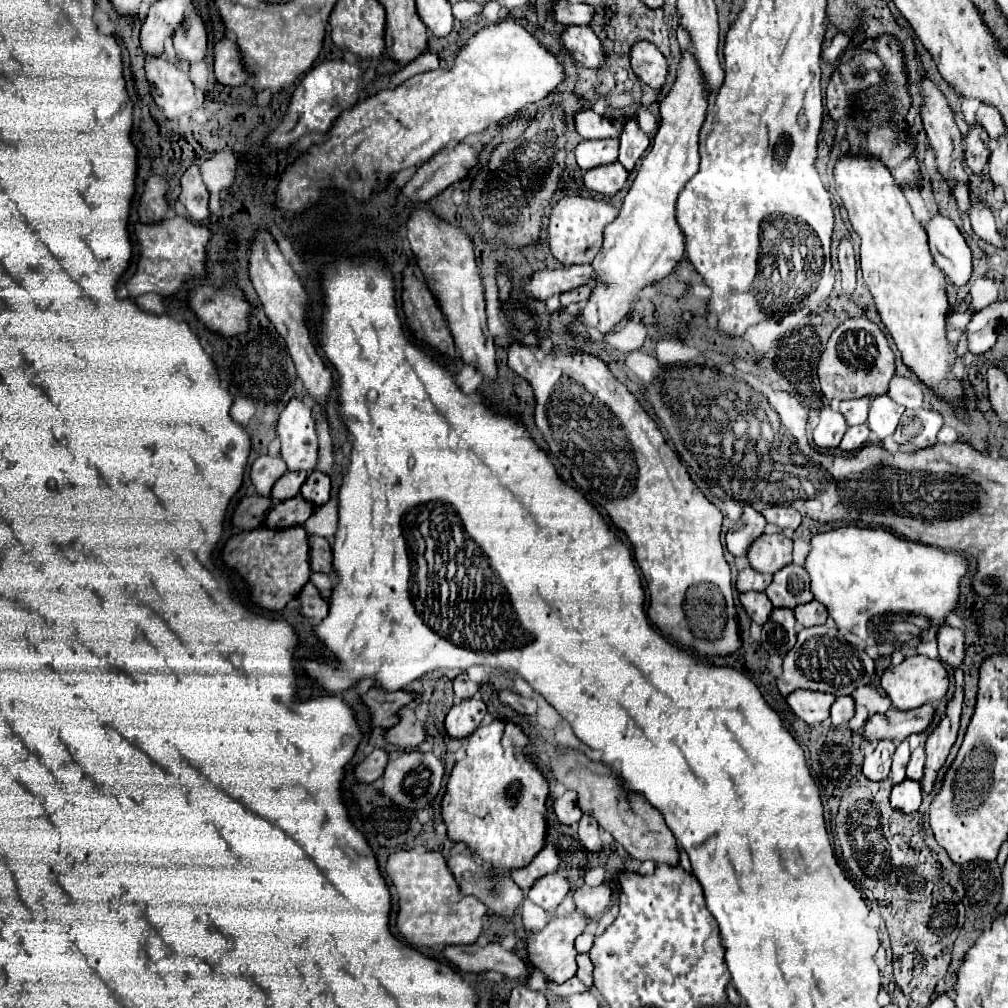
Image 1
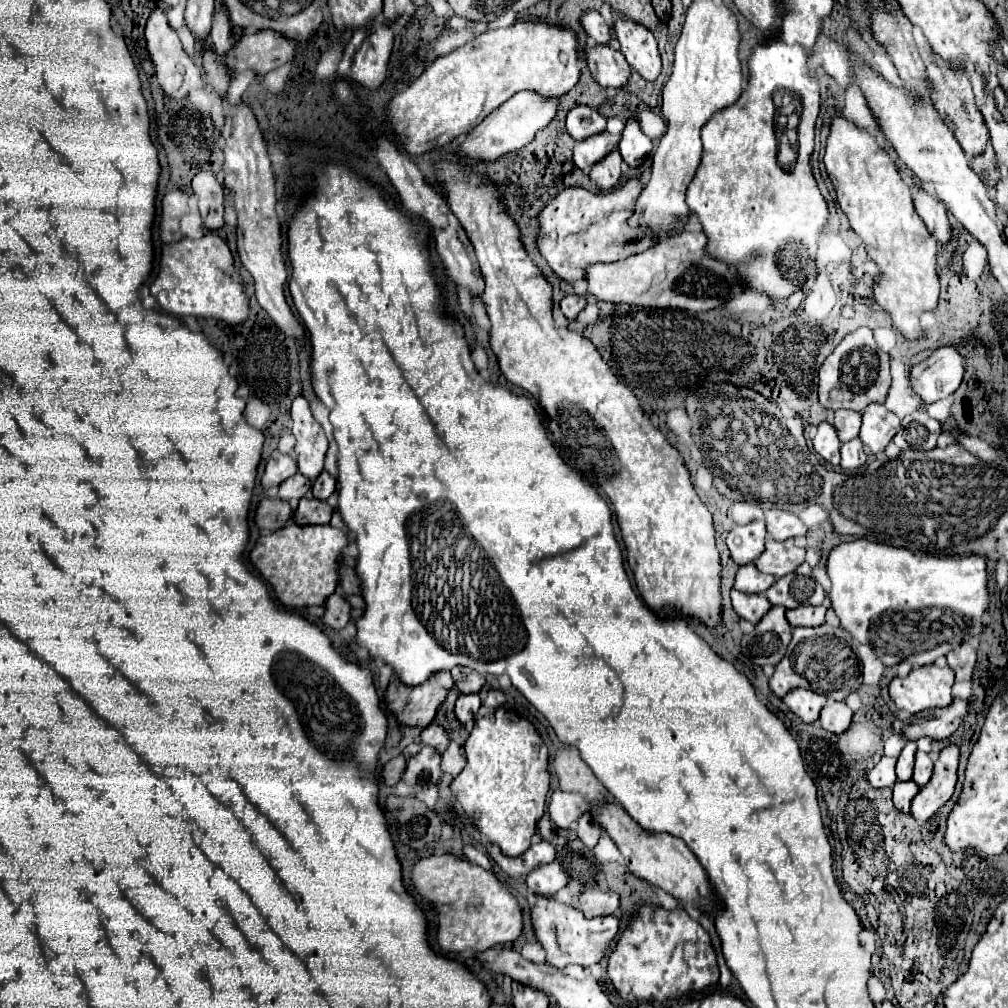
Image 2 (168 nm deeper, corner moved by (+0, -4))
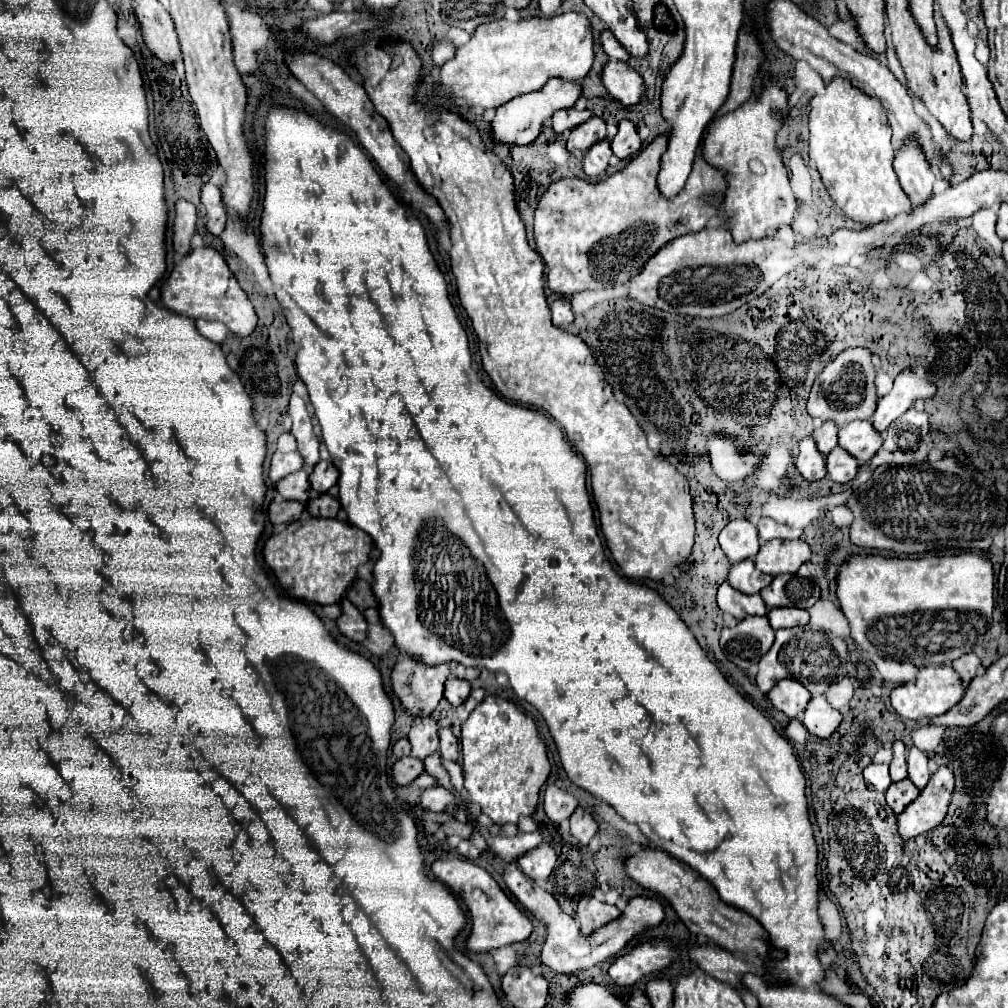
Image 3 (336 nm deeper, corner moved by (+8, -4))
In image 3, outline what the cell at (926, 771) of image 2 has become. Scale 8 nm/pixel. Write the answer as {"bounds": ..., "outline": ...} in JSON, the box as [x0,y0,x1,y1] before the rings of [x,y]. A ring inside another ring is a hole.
{"bounds":[908,746,930,790],"outline":[[[914,746],[908,750],[908,778],[920,790],[924,790],[926,784],[928,784],[928,780],[930,780],[928,756],[924,752],[920,752],[918,748],[914,748]]]}

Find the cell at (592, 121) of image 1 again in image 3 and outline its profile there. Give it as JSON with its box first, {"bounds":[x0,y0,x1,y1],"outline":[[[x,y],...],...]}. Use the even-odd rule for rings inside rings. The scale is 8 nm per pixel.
{"bounds":[552,108,592,134],"outline":[[[574,108],[560,110],[552,116],[552,128],[554,128],[556,134],[562,134],[562,132],[566,132],[570,128],[576,128],[578,124],[586,122],[590,116],[592,116],[590,110],[574,110]]]}

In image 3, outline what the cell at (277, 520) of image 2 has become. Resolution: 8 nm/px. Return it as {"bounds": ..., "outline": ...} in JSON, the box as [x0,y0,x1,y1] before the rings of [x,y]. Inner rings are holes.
{"bounds":[270,500,306,524],"outline":[[[280,500],[278,502],[272,502],[270,504],[270,520],[272,524],[290,524],[290,522],[296,522],[302,512],[306,510],[306,504],[304,502],[290,502],[290,500]]]}

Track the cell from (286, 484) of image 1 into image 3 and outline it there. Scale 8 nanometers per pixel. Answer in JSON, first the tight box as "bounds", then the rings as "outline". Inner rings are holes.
{"bounds":[276,470,310,502],"outline":[[[304,470],[300,472],[294,472],[286,478],[282,478],[278,484],[276,484],[276,490],[282,498],[286,500],[298,500],[298,502],[308,502],[310,498],[310,482],[308,482],[308,476]]]}

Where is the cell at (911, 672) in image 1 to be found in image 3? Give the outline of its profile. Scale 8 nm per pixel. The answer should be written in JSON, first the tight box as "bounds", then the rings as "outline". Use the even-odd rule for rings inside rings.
{"bounds":[890,666,964,720],"outline":[[[940,666],[940,668],[928,668],[928,670],[920,670],[918,678],[914,682],[908,682],[908,684],[902,684],[898,688],[894,688],[890,694],[890,700],[892,700],[892,706],[894,710],[908,718],[908,720],[930,720],[934,716],[940,716],[940,714],[946,714],[952,706],[956,706],[962,696],[964,696],[964,684],[960,680],[960,676],[954,672],[952,666]]]}

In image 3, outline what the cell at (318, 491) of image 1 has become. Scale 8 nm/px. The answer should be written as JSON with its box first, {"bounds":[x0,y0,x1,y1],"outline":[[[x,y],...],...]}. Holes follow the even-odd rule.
{"bounds":[310,460,338,494],"outline":[[[320,460],[316,466],[314,466],[314,472],[310,476],[310,484],[312,484],[312,490],[318,492],[318,494],[324,494],[328,492],[336,482],[338,482],[338,468],[332,464],[332,460]]]}

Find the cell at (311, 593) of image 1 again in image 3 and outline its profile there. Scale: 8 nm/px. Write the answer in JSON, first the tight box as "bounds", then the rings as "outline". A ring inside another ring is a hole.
{"bounds":[336,600,368,642],"outline":[[[342,600],[340,602],[342,606],[342,616],[336,620],[340,632],[344,636],[348,636],[350,640],[356,640],[356,642],[364,642],[366,640],[366,634],[368,634],[368,624],[364,620],[364,614],[362,610],[358,610],[354,604],[350,604],[350,600]]]}

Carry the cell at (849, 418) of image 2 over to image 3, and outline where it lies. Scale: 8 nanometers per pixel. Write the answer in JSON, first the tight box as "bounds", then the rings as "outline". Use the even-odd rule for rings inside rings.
{"bounds":[812,422,838,456],"outline":[[[824,422],[818,430],[812,432],[812,438],[816,442],[818,452],[822,452],[824,456],[828,456],[836,448],[836,444],[838,444],[838,428],[836,428],[836,424]]]}

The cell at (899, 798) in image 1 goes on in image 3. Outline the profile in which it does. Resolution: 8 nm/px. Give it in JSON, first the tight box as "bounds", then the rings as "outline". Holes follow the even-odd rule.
{"bounds":[886,778,920,814],"outline":[[[906,778],[902,782],[894,782],[886,790],[886,802],[894,810],[894,814],[902,814],[908,804],[912,804],[918,798],[920,790]]]}

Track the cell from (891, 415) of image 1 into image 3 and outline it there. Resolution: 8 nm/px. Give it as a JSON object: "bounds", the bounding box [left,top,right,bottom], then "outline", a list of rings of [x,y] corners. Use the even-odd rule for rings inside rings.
{"bounds":[838,420,882,464],"outline":[[[854,420],[840,428],[838,446],[854,456],[858,464],[866,464],[882,446],[882,436],[874,432],[874,426],[868,420]]]}

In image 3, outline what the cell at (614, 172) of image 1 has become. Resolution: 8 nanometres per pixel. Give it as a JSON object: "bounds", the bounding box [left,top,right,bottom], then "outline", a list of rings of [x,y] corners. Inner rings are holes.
{"bounds":[584,138,612,178],"outline":[[[604,138],[604,140],[596,142],[592,148],[586,150],[586,156],[584,156],[584,172],[586,172],[590,178],[602,176],[604,170],[606,170],[606,166],[608,166],[610,156],[612,156],[610,140]]]}

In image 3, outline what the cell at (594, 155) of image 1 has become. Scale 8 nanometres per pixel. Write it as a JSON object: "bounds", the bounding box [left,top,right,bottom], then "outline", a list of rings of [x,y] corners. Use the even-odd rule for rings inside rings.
{"bounds":[566,116,606,152],"outline":[[[592,116],[584,124],[580,124],[580,126],[570,130],[566,146],[568,146],[570,152],[574,152],[574,150],[586,152],[592,144],[596,144],[598,140],[604,140],[604,138],[606,138],[606,124],[604,124],[604,120],[598,118],[598,116]]]}

